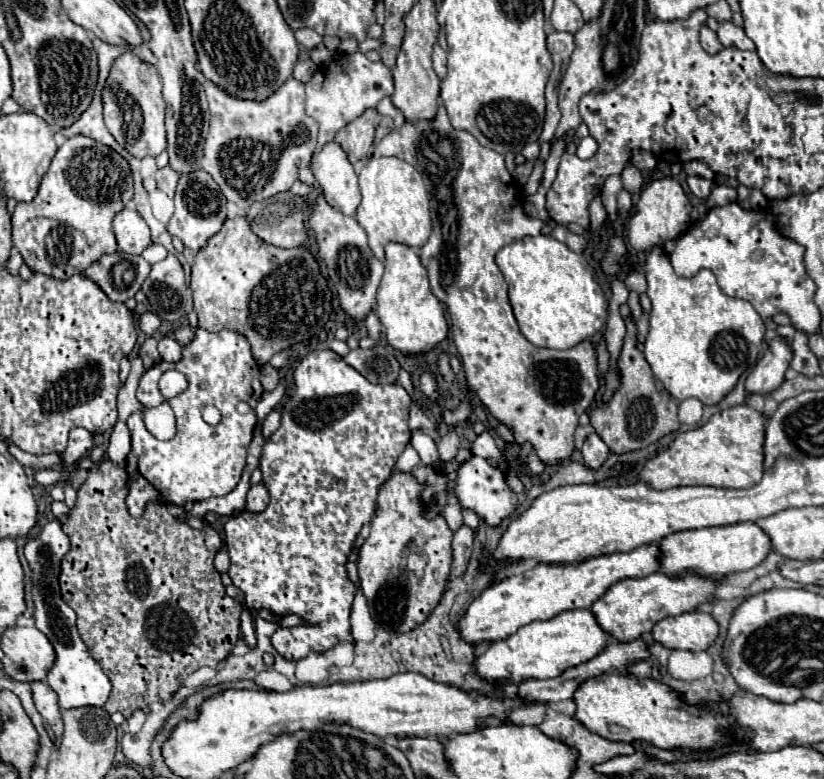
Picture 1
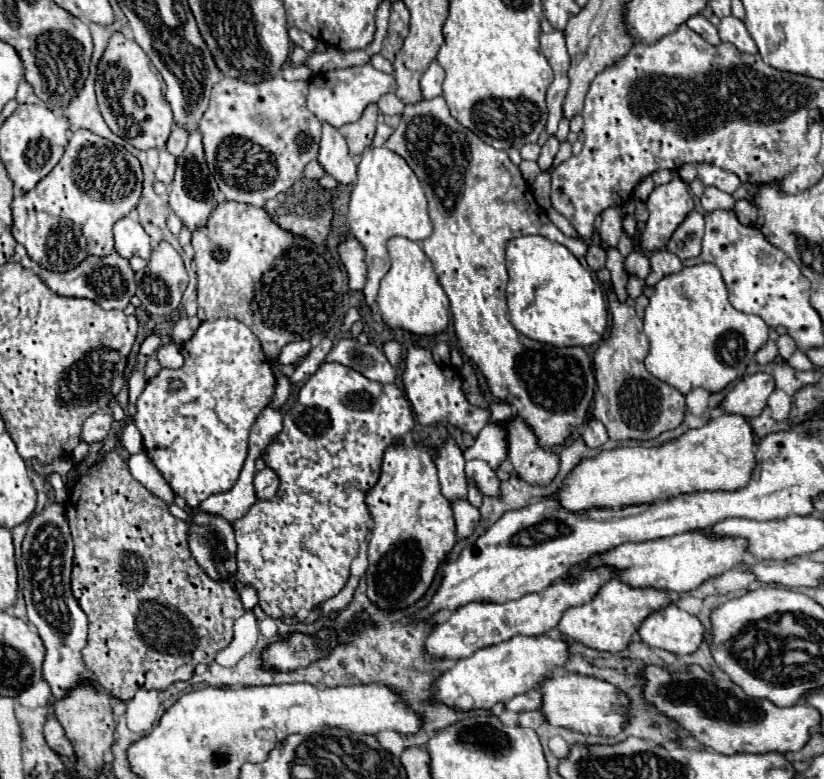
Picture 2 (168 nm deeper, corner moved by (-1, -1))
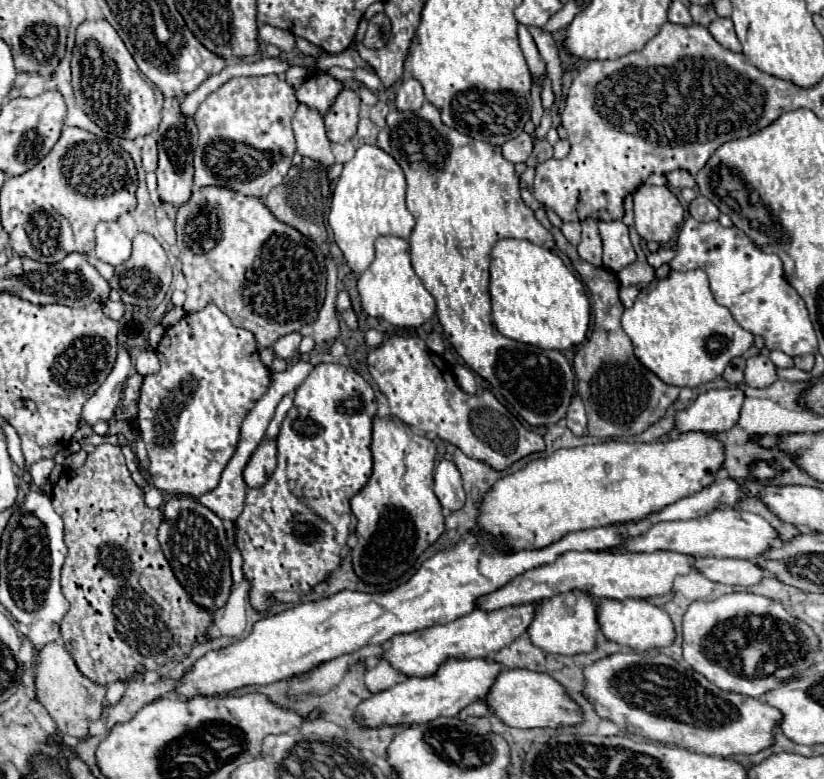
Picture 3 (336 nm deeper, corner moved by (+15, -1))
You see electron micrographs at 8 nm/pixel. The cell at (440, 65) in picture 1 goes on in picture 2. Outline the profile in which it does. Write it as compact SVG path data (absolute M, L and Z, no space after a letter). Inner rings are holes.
M432 61L420 81L424 99L434 99L434 97L442 95L442 81L444 81L444 69L440 69L438 61Z

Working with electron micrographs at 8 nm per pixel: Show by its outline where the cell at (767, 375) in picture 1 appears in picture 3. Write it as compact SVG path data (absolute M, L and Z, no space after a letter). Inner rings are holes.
M738 387L712 389L696 397L696 401L684 411L676 411L674 429L678 433L702 431L722 433L738 423L744 393Z

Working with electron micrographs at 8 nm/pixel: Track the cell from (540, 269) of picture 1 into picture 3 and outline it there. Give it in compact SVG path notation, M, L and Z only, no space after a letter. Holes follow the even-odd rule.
M500 239L492 249L490 295L494 325L508 339L558 351L586 339L590 323L586 289L564 261L544 247L520 239Z

